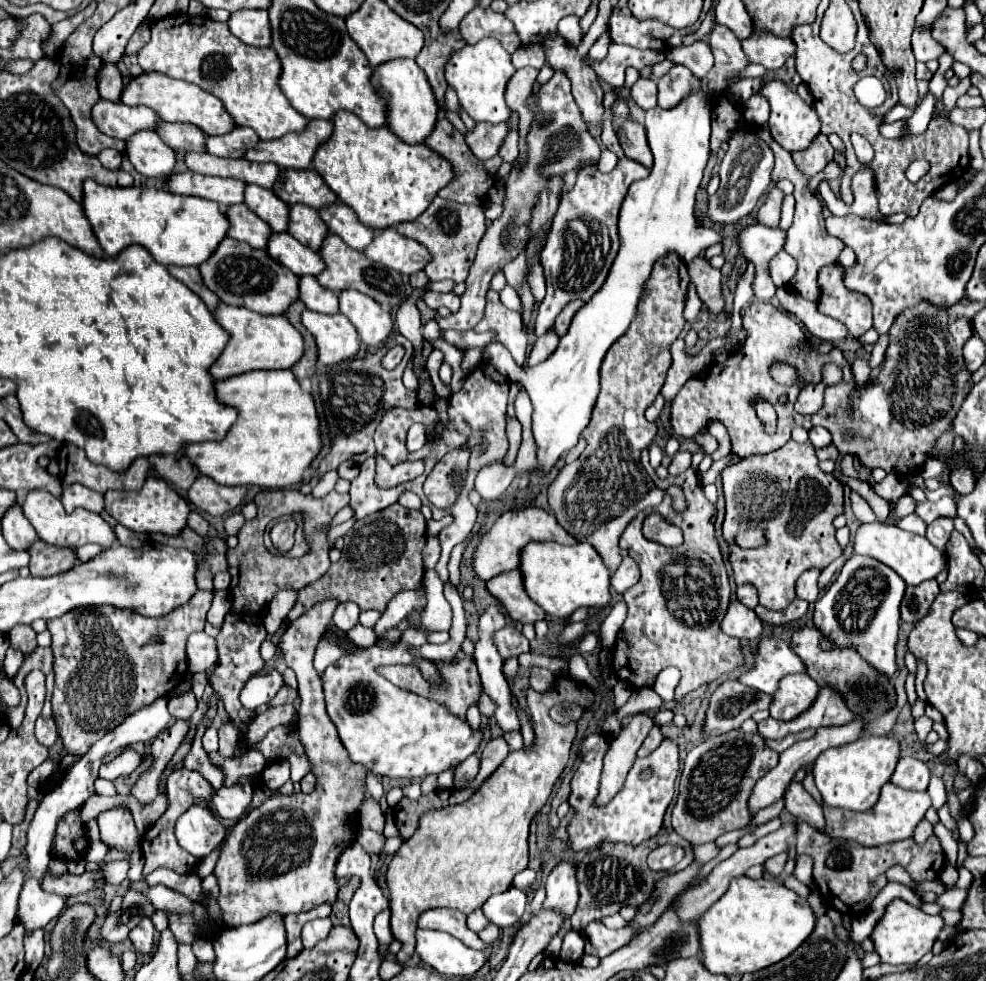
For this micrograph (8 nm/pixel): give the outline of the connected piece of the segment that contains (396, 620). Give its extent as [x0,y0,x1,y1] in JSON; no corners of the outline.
[373,582,427,636]

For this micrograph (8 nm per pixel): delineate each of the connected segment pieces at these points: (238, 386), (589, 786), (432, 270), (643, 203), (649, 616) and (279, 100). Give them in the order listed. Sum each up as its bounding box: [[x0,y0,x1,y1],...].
[[183,368,321,490],[567,734,679,854],[395,196,485,282],[483,94,721,474],[613,448,743,704],[137,14,307,140]]

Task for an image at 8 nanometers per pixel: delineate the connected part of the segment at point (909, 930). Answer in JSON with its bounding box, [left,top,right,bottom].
[869,898,943,964]

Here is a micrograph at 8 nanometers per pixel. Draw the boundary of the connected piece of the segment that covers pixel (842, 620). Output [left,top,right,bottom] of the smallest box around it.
[813,556,905,676]

